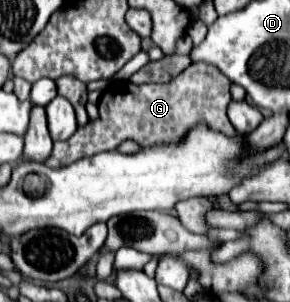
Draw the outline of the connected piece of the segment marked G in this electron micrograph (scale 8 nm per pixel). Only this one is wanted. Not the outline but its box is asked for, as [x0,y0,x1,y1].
[45,62,235,168]

